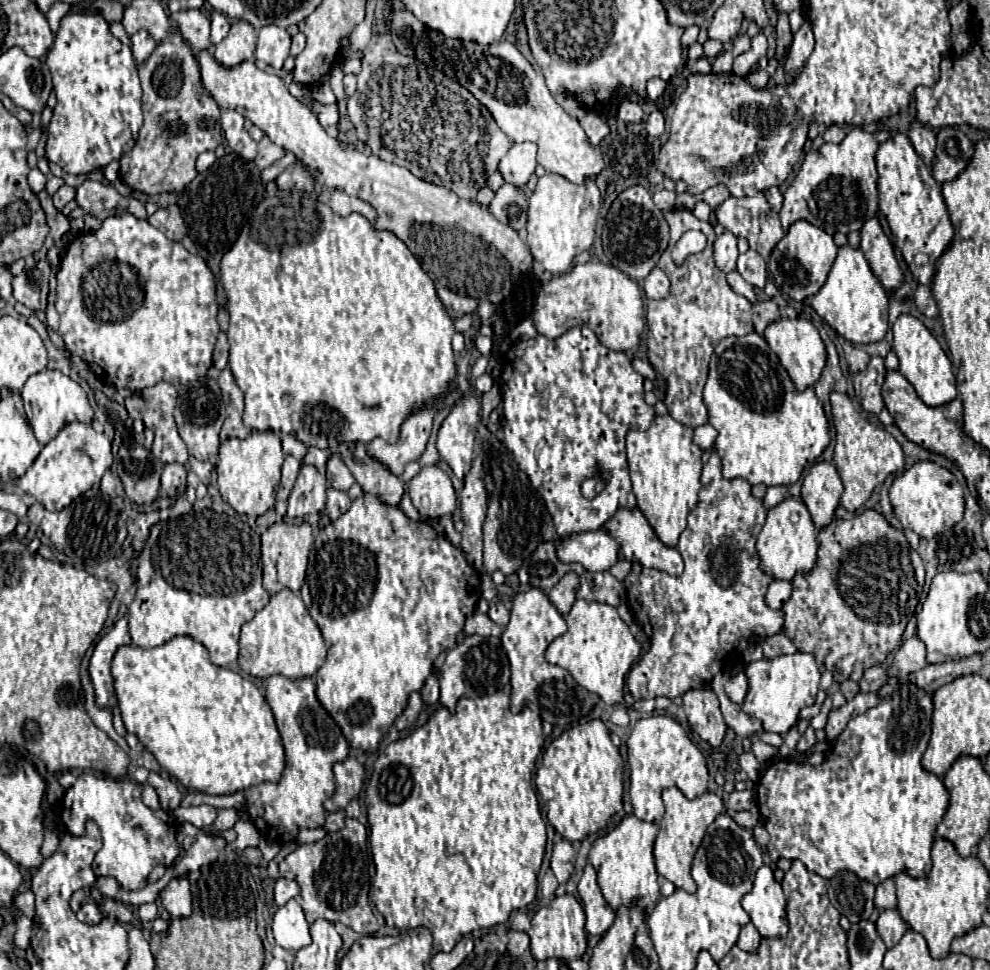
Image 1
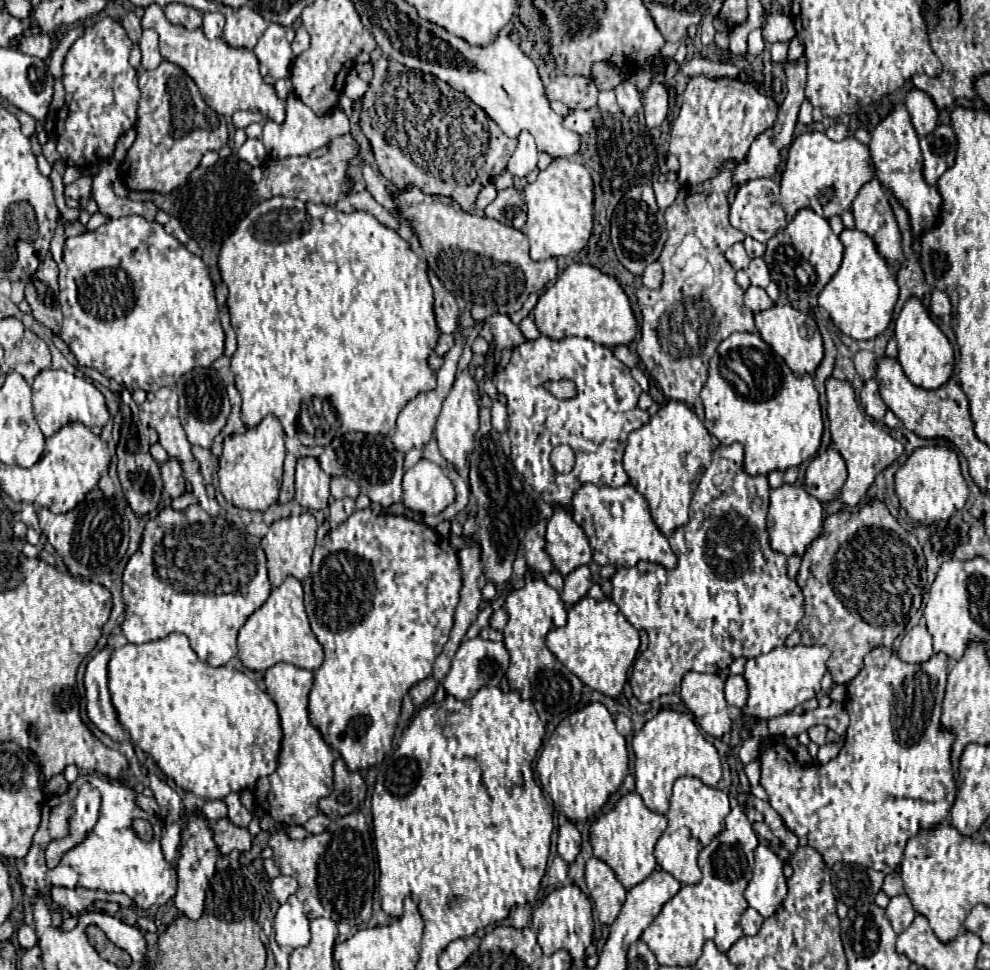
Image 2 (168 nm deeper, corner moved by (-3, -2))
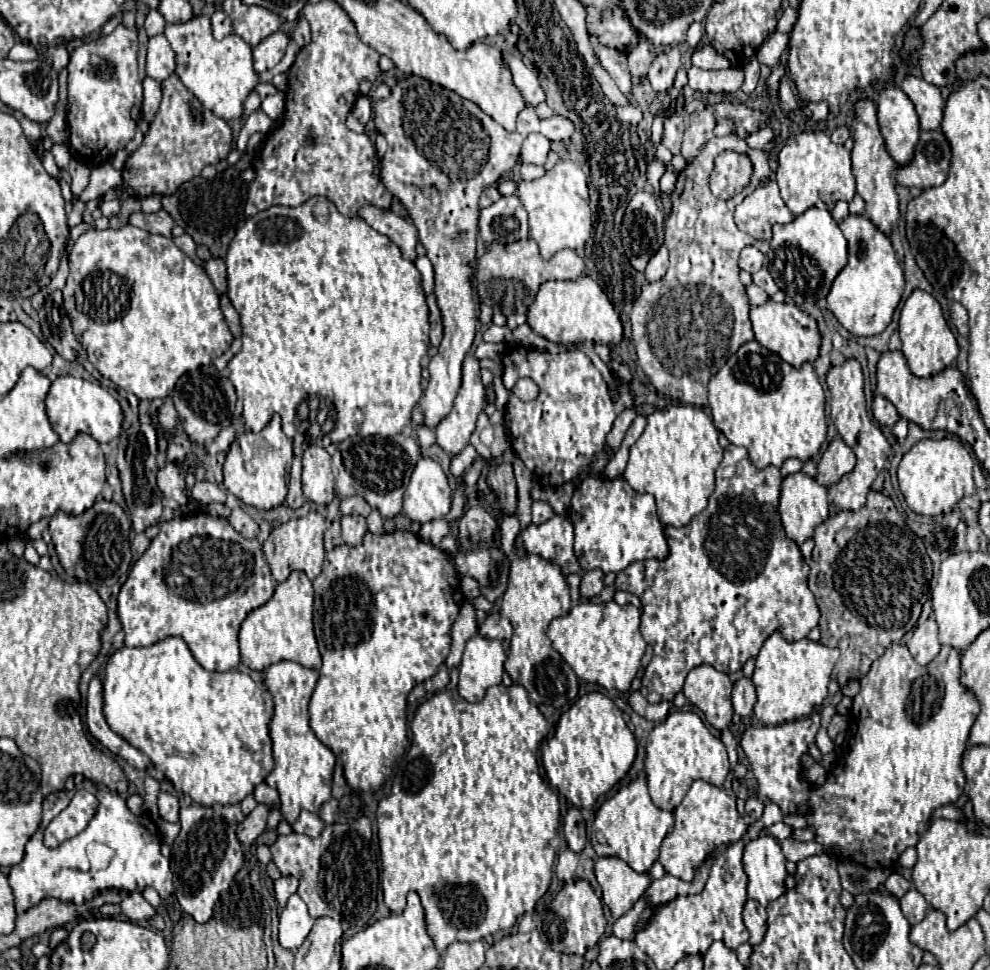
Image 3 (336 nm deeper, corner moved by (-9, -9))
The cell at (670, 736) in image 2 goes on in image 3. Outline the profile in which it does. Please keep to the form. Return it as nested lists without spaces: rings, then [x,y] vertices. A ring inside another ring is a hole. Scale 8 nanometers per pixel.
[[[674,711],[666,717],[666,721],[658,723],[648,735],[646,753],[648,753],[646,775],[650,797],[656,807],[666,811],[674,811],[680,805],[682,797],[696,779],[704,779],[716,787],[722,787],[730,771],[724,743],[718,737],[714,737],[700,719],[700,715],[692,711]]]

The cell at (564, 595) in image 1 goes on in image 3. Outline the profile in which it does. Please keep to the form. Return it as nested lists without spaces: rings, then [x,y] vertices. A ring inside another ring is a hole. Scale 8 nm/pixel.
[[[592,569],[582,575],[582,585],[580,585],[580,595],[582,599],[592,599],[604,589],[604,573],[602,569]]]

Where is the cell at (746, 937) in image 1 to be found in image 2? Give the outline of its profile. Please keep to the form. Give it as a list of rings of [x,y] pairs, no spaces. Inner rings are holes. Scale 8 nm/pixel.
[[[748,908],[748,910],[742,914],[742,920],[740,920],[740,926],[742,926],[744,936],[756,936],[758,930],[760,930],[760,926],[762,926],[762,922],[764,922],[764,918],[762,918],[756,910]]]

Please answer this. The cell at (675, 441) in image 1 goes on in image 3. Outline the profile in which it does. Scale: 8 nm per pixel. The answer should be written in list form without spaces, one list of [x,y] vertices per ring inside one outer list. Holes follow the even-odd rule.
[[[668,405],[664,409],[656,409],[646,417],[646,429],[640,439],[630,447],[630,459],[624,471],[624,479],[630,483],[634,491],[648,491],[656,497],[658,517],[662,525],[684,527],[690,519],[706,509],[708,497],[714,491],[714,473],[722,461],[722,447],[718,443],[718,429],[714,427],[712,419],[694,405]]]

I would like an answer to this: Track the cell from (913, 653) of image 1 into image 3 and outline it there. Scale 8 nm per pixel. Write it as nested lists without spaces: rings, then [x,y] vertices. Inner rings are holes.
[[[928,617],[924,623],[920,623],[914,629],[912,639],[908,641],[908,649],[920,665],[930,663],[938,655],[940,641],[938,641],[938,625],[934,617]]]

